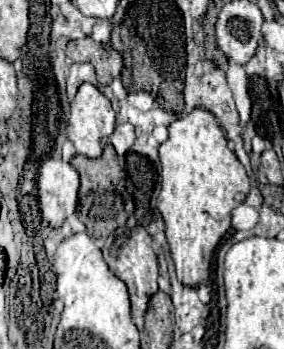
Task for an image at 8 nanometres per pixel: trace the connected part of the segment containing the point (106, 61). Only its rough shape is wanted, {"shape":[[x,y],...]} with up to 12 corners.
{"shape":[[90,37],[70,41],[66,55],[92,63],[100,85],[122,71],[120,53]]}

